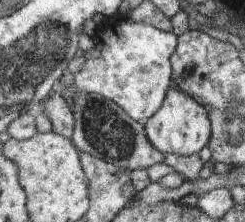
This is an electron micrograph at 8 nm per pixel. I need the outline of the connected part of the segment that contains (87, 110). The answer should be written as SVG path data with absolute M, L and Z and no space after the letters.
M97 93L74 95L72 113L75 119L72 142L77 150L107 162L114 162L119 168L129 169L134 173L146 171L149 167L165 161L164 155L149 142L145 126L127 115L115 102Z

